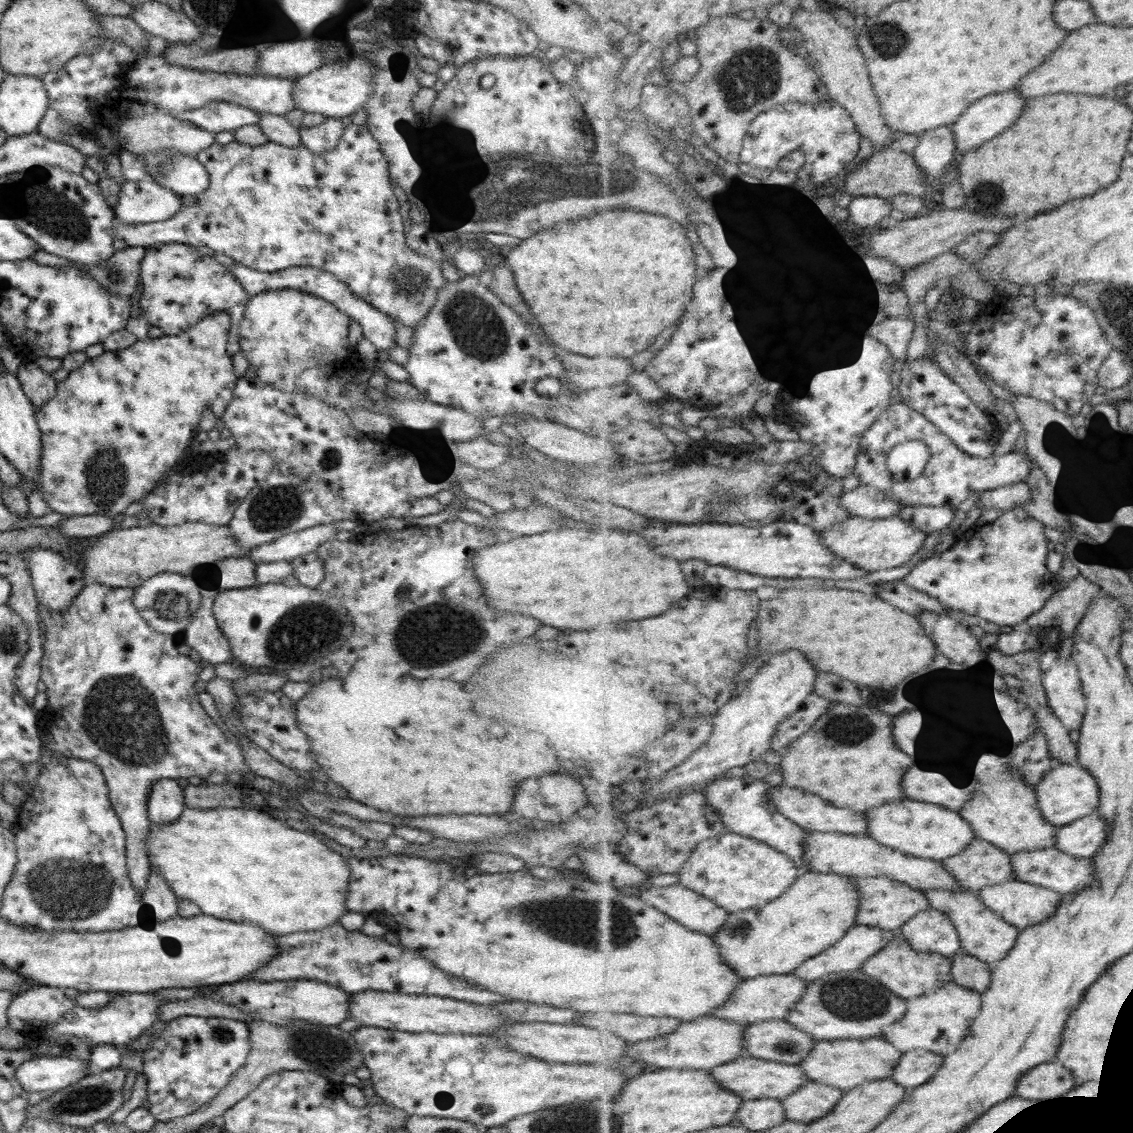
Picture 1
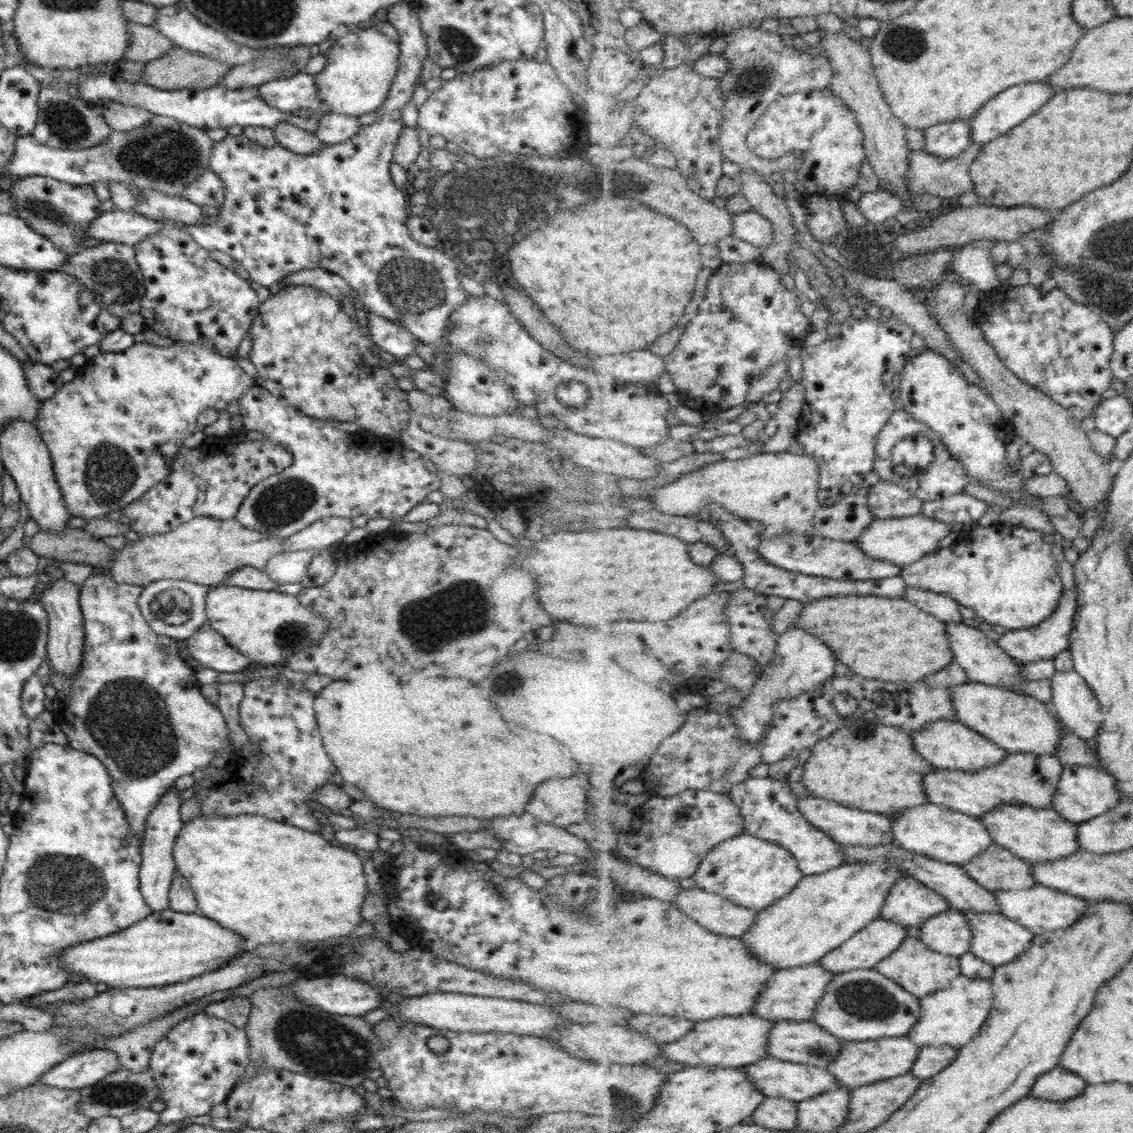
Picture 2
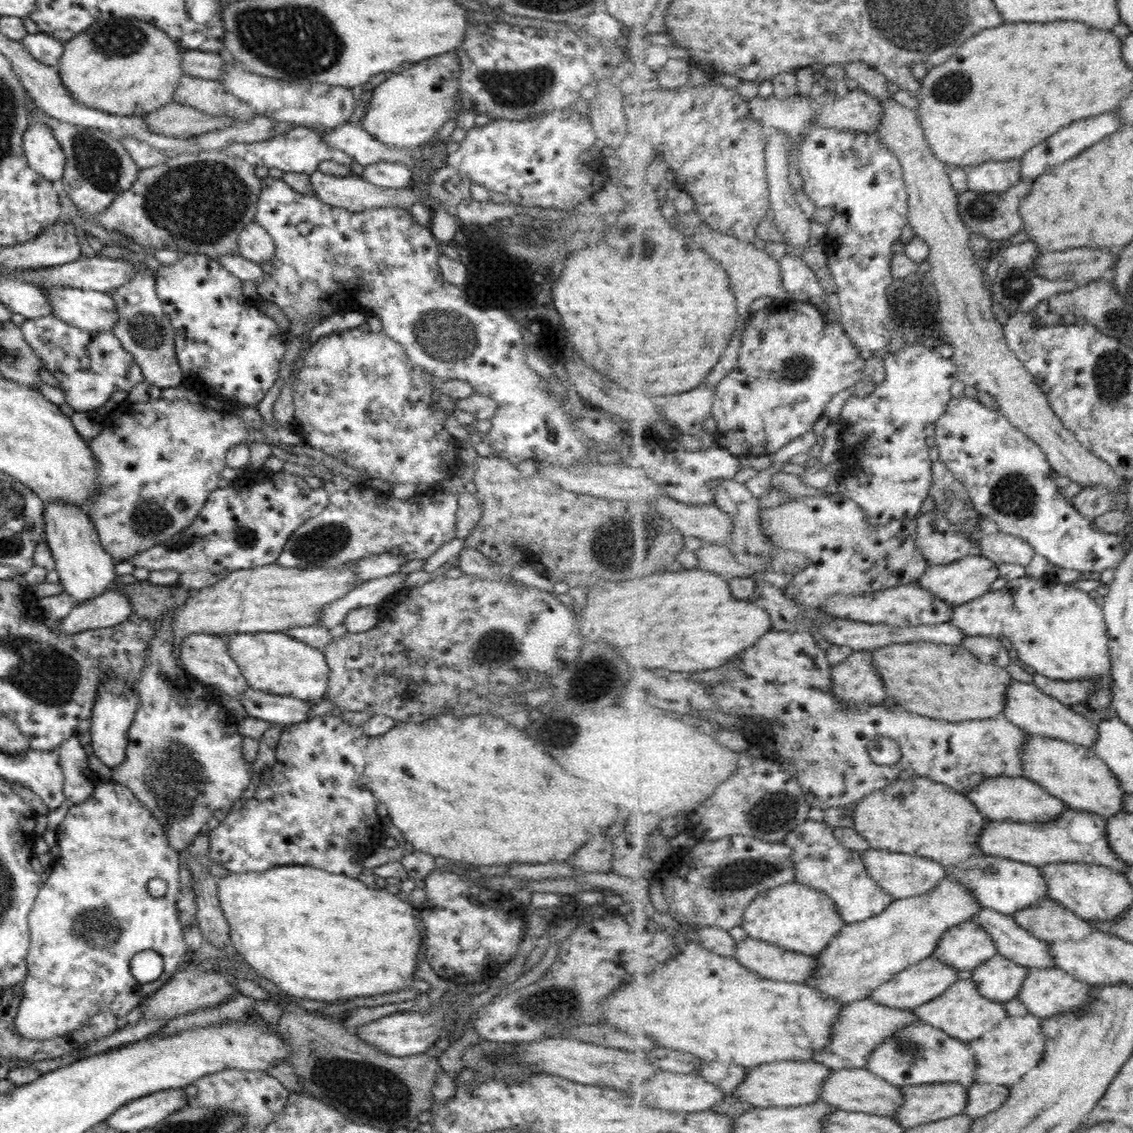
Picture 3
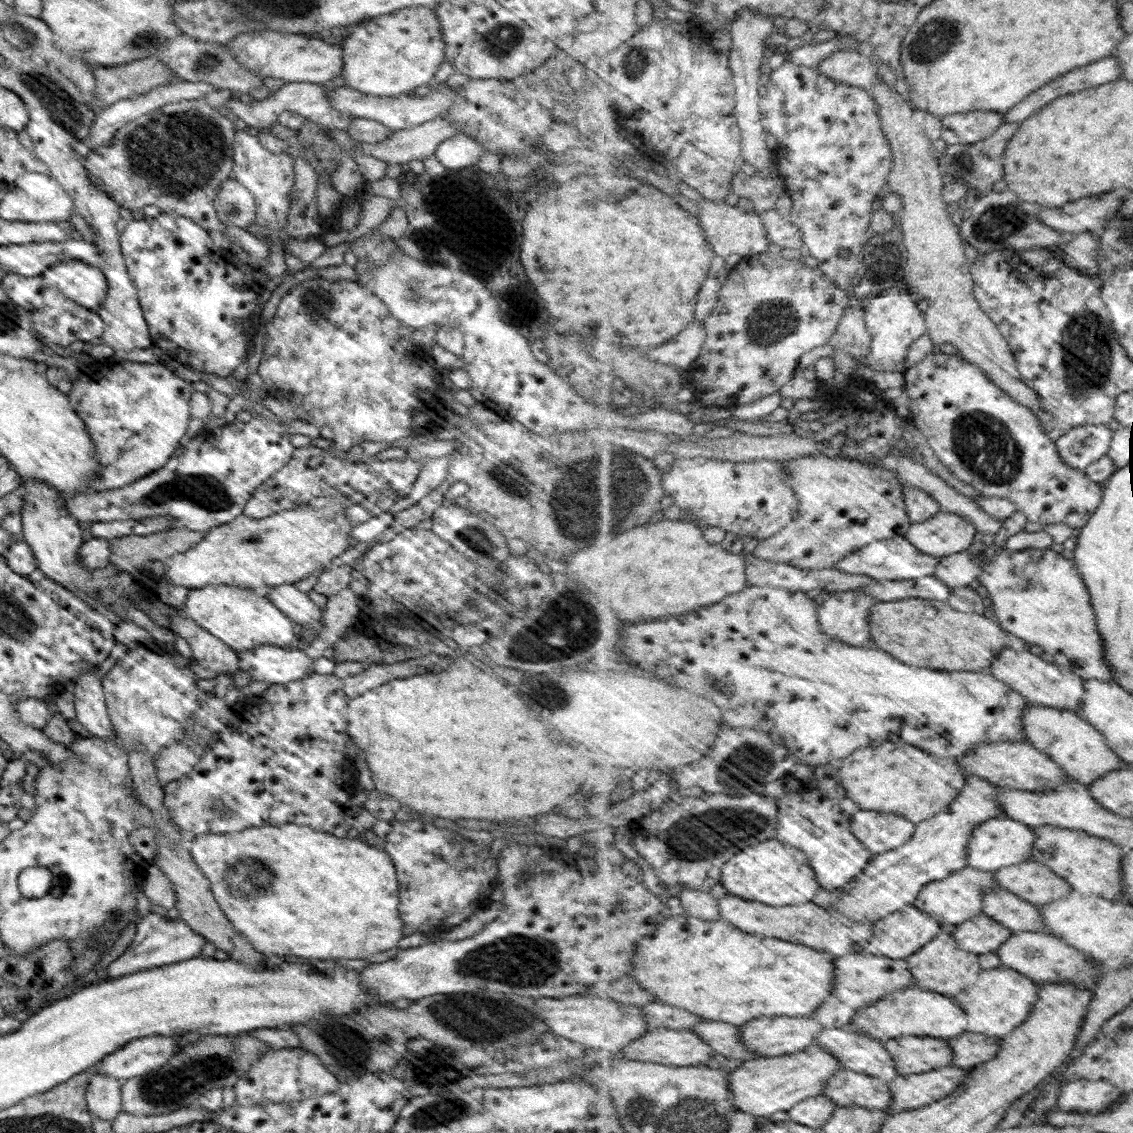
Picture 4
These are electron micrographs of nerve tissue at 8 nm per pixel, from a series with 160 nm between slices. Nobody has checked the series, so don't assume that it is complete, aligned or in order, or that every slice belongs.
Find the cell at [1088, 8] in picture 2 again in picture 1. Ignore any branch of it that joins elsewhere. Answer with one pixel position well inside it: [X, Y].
[1072, 14]

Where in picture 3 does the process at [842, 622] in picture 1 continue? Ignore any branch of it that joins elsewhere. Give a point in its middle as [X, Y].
[946, 682]

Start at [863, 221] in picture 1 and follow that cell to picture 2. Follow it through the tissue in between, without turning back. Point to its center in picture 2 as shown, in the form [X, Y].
[878, 207]

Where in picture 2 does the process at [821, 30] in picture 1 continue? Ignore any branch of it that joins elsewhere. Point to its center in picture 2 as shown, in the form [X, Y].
[855, 80]

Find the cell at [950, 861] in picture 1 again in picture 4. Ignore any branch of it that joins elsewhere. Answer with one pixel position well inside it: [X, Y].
[1030, 880]

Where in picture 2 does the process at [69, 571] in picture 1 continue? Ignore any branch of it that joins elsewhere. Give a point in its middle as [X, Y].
[61, 601]

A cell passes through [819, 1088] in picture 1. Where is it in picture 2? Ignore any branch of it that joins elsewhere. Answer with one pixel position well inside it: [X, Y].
[825, 1115]

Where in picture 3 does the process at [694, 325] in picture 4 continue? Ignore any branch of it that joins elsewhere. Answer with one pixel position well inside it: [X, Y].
[685, 412]

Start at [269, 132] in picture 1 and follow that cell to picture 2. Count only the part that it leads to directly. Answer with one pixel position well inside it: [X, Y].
[303, 143]

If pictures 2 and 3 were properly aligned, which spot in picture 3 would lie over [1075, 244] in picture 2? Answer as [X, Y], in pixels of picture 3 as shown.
[1108, 289]

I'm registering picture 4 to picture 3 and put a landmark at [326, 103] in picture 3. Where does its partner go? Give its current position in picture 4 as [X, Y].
[293, 57]

